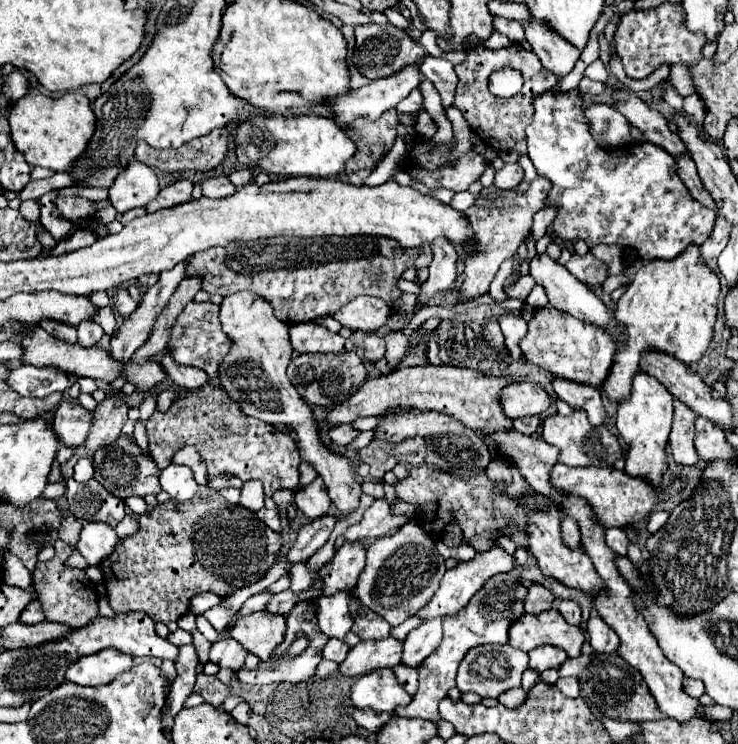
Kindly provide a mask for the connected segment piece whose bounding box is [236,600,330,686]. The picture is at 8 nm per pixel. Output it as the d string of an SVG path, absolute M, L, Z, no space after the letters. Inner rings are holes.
M314 600L308 602L300 602L296 604L296 608L286 616L288 622L288 630L286 630L286 638L280 646L274 648L274 654L270 654L268 662L260 662L254 670L242 668L236 672L236 678L244 684L274 684L274 682L290 682L290 684L298 684L298 682L306 682L314 676L316 666L322 660L322 646L330 640L326 638L326 634L322 634L318 630L318 622L316 622L316 604Z

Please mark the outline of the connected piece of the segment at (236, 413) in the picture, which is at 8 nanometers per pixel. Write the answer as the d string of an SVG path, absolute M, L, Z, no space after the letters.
M212 384L196 394L184 394L172 404L170 412L166 414L154 412L154 416L146 424L146 436L150 456L160 470L170 464L174 452L192 444L206 462L208 478L236 476L242 482L260 480L264 484L266 496L272 496L276 490L282 488L296 490L300 486L300 454L290 436L284 432L276 432L270 424L242 414L240 406L230 400L222 388L214 390Z

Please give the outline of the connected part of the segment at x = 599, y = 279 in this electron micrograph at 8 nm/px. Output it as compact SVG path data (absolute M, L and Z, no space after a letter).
M572 252L572 258L564 266L570 274L574 274L574 278L578 278L582 284L590 288L602 286L604 280L608 278L606 266L602 266L602 262L598 262L598 258L594 258L594 254L590 252L584 256L578 256L576 252Z

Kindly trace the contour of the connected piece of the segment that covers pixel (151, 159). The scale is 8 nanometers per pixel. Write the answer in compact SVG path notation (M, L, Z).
M224 128L212 130L202 138L194 138L180 146L178 150L154 150L146 142L138 142L136 160L150 168L160 168L166 172L176 170L212 170L216 168L228 150L230 134Z

